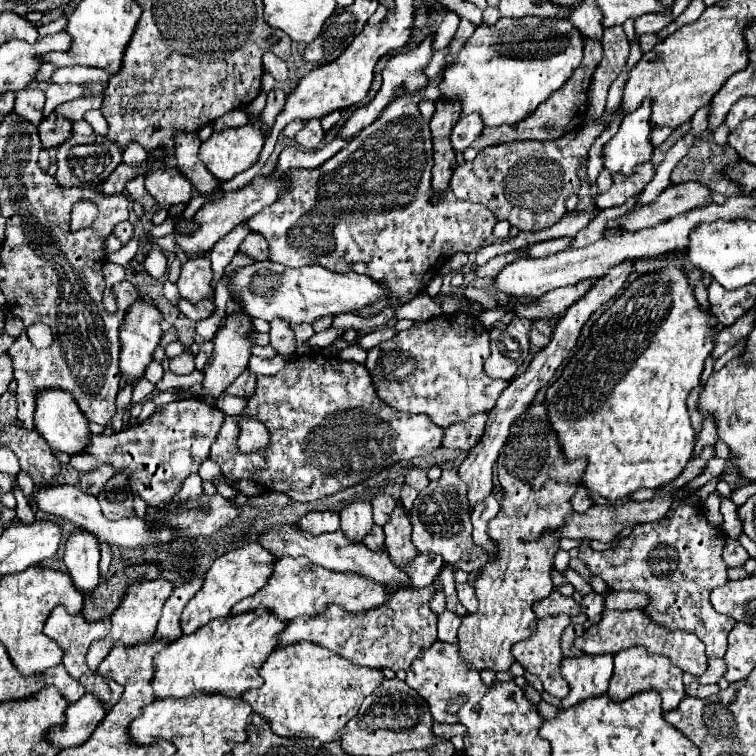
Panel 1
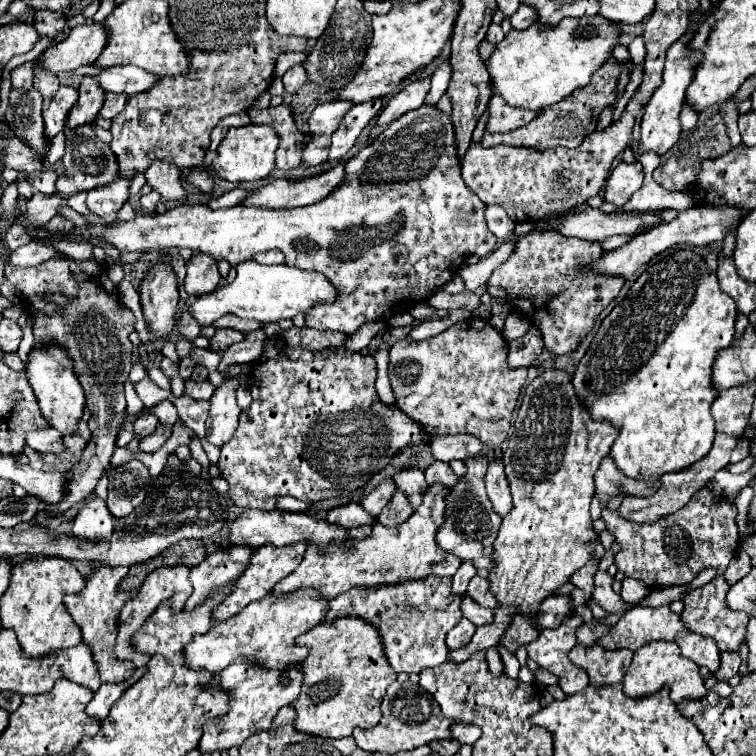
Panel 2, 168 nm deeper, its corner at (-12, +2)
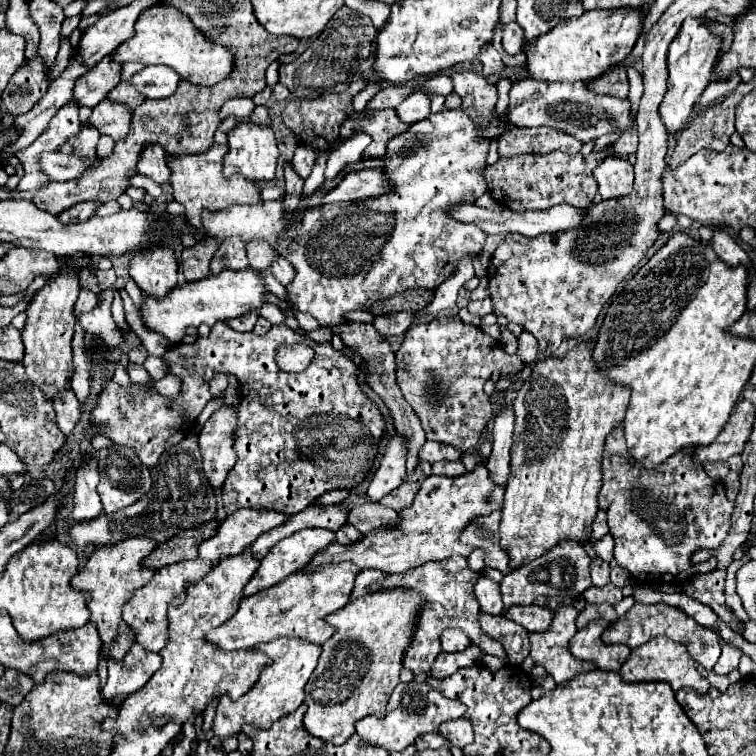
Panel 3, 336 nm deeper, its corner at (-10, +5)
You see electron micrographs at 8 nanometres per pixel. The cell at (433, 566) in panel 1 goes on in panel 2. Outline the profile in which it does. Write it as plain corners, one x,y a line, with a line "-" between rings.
430,484
424,492
422,504
414,510
414,514
406,522
394,528
386,528
376,522
368,538
356,540
356,548
352,548
354,552
340,552
340,548
332,548
332,552
316,552
316,548
308,548
300,566
284,580
280,580
272,592
286,594
312,586
318,592
322,592
324,598
330,600
354,586
362,586
362,588
386,586
404,580
426,578
430,574
454,576
462,560
450,552
444,552
436,544
436,532
444,522
444,512
446,512
444,498
448,496
448,492
450,490
442,484

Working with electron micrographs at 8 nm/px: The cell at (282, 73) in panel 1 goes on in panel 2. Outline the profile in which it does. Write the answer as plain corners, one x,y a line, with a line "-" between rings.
298,64
294,68
290,68
284,76
282,76
282,82
284,82
284,90
288,94
296,94
300,90
300,86
306,82
306,76
304,76
304,66

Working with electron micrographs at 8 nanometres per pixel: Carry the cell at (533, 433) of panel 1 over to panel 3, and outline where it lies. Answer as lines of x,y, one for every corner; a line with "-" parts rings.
580,343
576,349
568,351
564,357
544,357
540,359
528,381
522,383
522,387
518,389
518,395
514,399
514,445
510,451
510,479
506,485
506,493
504,493
504,505
502,505
502,521
500,521
500,547
508,553
510,557
510,567
516,571
526,563
532,563
534,559
542,557
544,553
548,553
550,549
554,549
560,541
570,539
576,541
580,545
584,545
584,541
590,539
592,533
592,521
598,513
598,491
602,487
602,451
604,451
604,439
606,435
616,429
626,415
626,405
628,405
628,397
630,397
630,389
618,389
616,385
610,385
610,381
602,381
602,375
598,373
598,369
594,369
594,361
590,361
590,345
588,343

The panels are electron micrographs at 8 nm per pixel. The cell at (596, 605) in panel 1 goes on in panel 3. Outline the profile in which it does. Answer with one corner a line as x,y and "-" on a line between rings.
598,559
592,563
592,583
596,587
604,587
606,583
610,583
610,567
606,561

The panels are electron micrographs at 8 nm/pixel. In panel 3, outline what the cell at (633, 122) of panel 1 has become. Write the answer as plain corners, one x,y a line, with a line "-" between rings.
686,19
668,47
668,91
660,103
660,119
668,135
682,131
692,115
692,107
698,101
704,87
712,81
710,69
720,53
720,39
704,27
704,19

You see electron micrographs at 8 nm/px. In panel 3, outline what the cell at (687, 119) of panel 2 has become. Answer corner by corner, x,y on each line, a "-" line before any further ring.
734,73
734,77
732,77
730,81
712,81
712,83
704,89
704,93
700,95
696,107
702,109
702,107
706,107
708,103
712,103
712,101
716,101
716,99
720,99
720,97
726,97
728,93
732,93
732,89
734,89
738,83
740,83
738,73

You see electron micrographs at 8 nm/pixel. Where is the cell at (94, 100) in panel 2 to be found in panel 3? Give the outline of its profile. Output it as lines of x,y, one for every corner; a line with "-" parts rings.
104,57
94,69
78,77
74,87
74,99
80,107
94,107
106,99
106,95
120,83
120,65
110,57

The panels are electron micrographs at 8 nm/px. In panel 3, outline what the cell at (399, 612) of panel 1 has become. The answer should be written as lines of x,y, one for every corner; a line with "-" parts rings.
458,555
444,559
444,561
424,563
416,569
410,569
406,573
398,573
394,577
386,577
386,573
378,573
378,571
362,571
362,573
356,575
350,599
358,599
358,597
364,597
368,593
376,593
376,591
384,591
384,589
398,589
398,587
400,589
414,589
414,591
420,593
420,597
424,597
424,607
420,609
420,613
416,617
418,621
416,621
414,631
412,631
412,641
406,647
404,659
402,659
402,665
406,669
410,669
414,675
418,675
418,673
428,675
430,673
438,653
442,651
440,649
440,635
442,635
444,629
450,629
450,627
462,629
472,639
472,643
482,645
484,653
496,655
504,663
508,663
508,655
506,655
506,649
502,647
502,643
494,641
492,637
486,637
482,633
482,629
478,629
480,605
478,605
478,601
474,601
474,593
472,593
474,581
478,579
478,575
480,573
470,571
466,567
466,561
462,561

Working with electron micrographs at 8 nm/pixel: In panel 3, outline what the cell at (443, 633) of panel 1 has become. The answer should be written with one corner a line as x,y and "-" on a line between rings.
446,629
446,633
442,633
440,641
442,641
442,651
446,651
446,653
462,651
470,645
470,639
460,629

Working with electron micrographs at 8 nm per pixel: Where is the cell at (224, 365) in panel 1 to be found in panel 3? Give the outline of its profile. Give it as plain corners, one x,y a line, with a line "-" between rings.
222,405
202,427
198,435
200,451
204,457
204,473
214,487
220,487
234,465
234,429
236,429
238,409
232,405

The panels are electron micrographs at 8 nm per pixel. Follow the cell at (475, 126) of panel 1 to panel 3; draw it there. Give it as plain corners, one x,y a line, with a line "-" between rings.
520,79
512,85
510,89
510,105
508,105
508,117
510,125
520,125
520,127
552,127
558,131
566,131
574,137
580,137
582,143
596,139
604,133
622,133
630,125
630,101
628,99
618,99
610,95
596,95
588,91
588,83
578,81
574,85
570,83
558,83
558,85
534,85
534,79

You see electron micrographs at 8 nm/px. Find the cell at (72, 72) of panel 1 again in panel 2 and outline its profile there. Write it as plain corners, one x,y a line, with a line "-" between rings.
112,66
96,76
106,92
122,92
128,96
152,90
162,76
136,66

